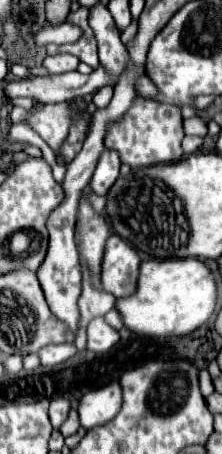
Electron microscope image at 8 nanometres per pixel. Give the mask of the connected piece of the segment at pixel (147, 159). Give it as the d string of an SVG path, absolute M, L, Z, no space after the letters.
M136 98L132 102L132 106L126 110L126 114L118 122L112 122L108 126L108 130L106 130L106 148L118 150L120 160L124 164L130 164L132 168L140 168L140 166L152 166L152 164L180 160L182 158L182 146L180 146L182 138L184 138L184 130L182 130L182 114L180 114L178 106L156 102L152 98Z

